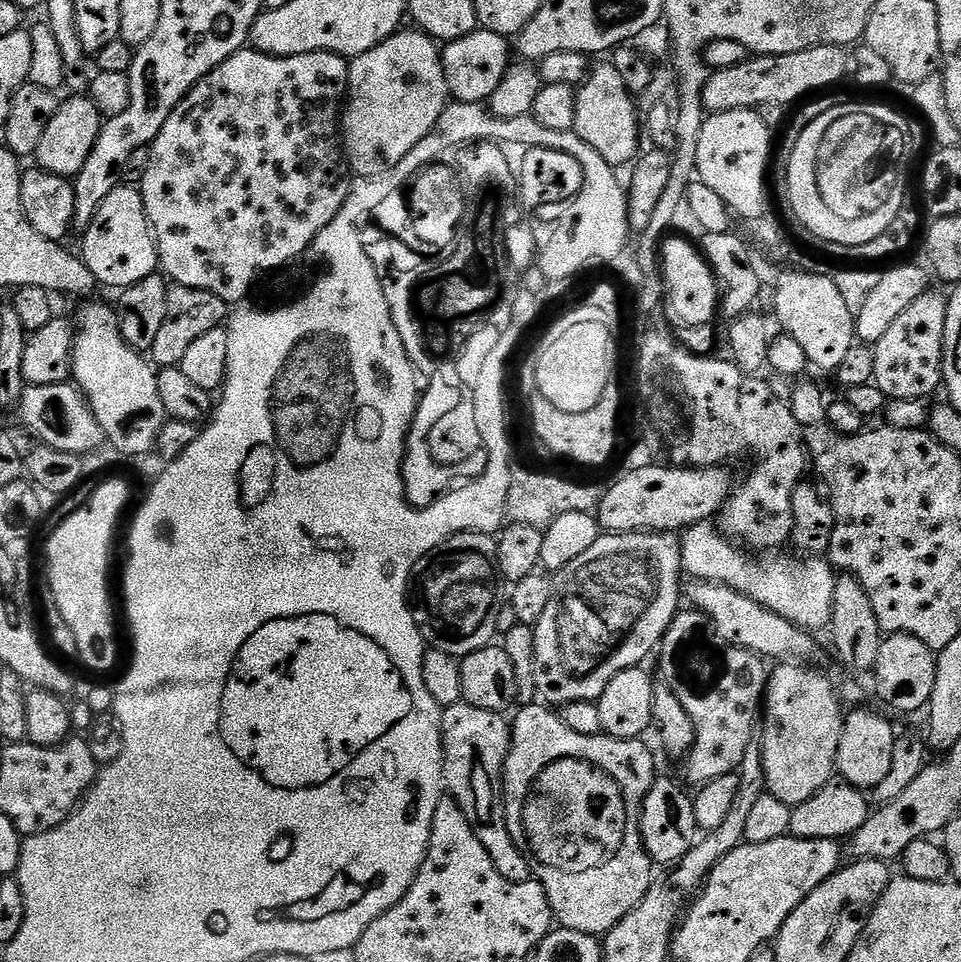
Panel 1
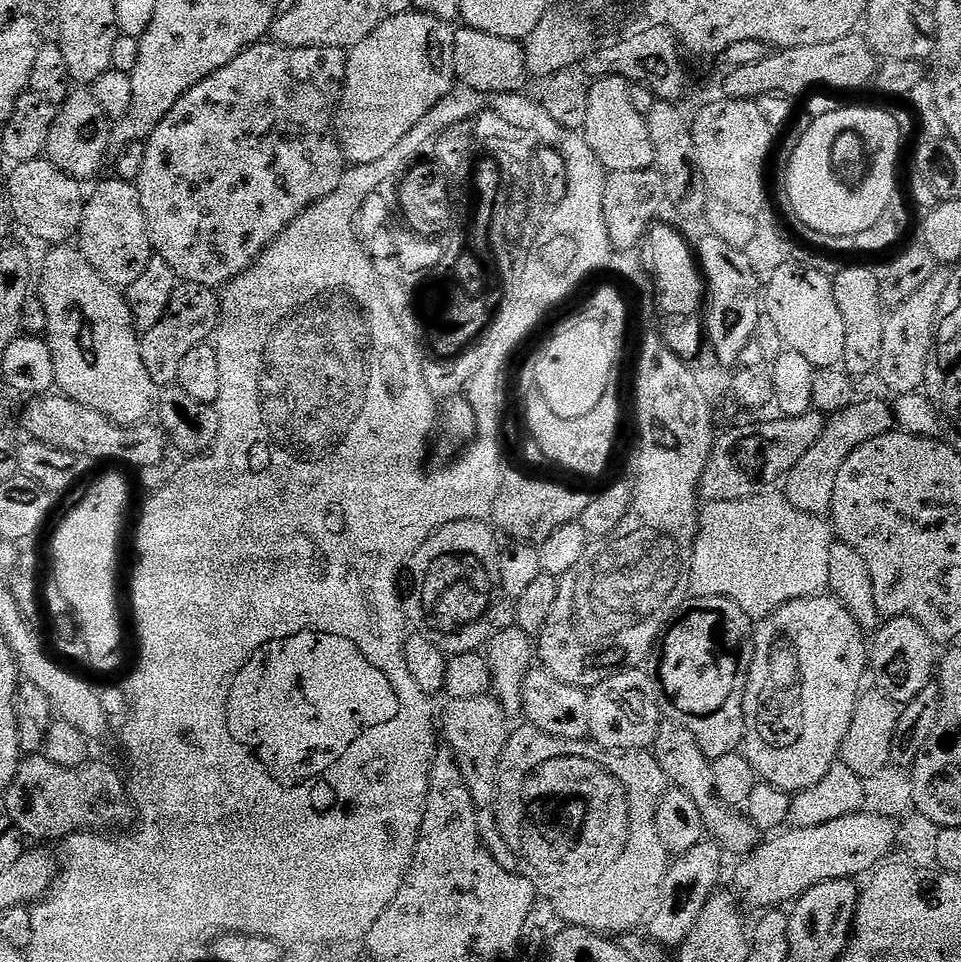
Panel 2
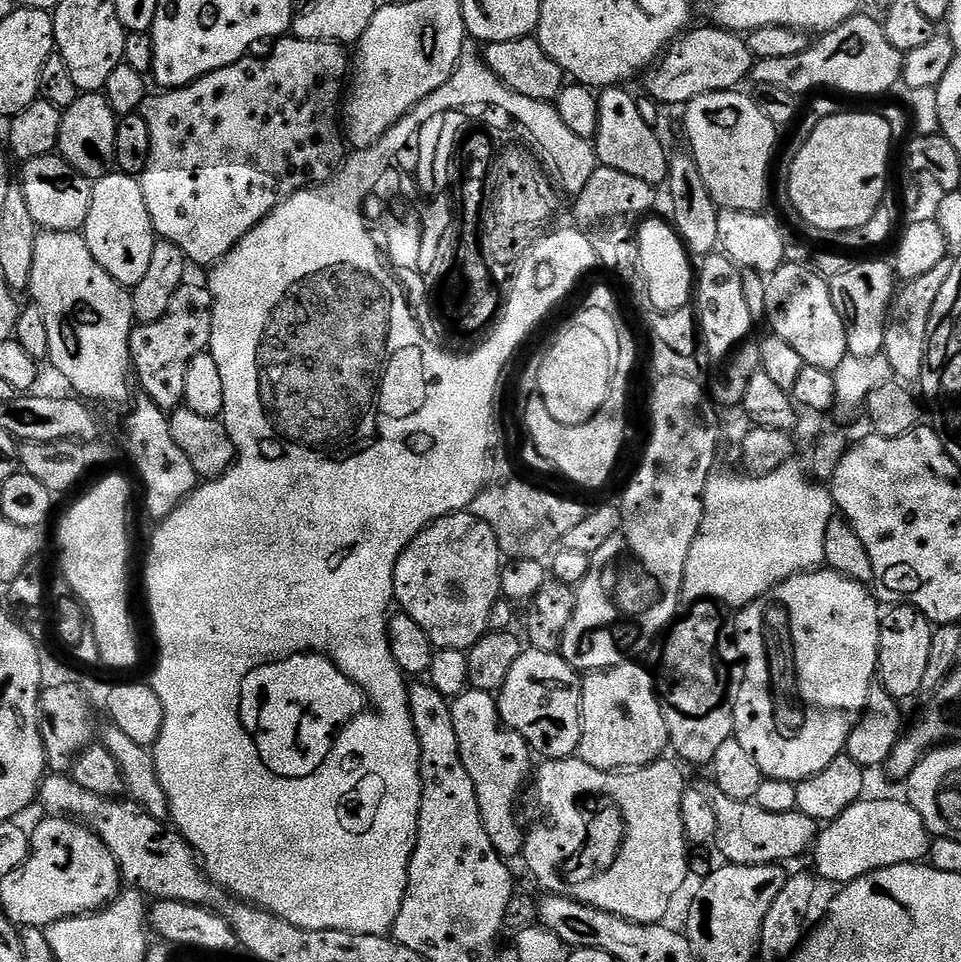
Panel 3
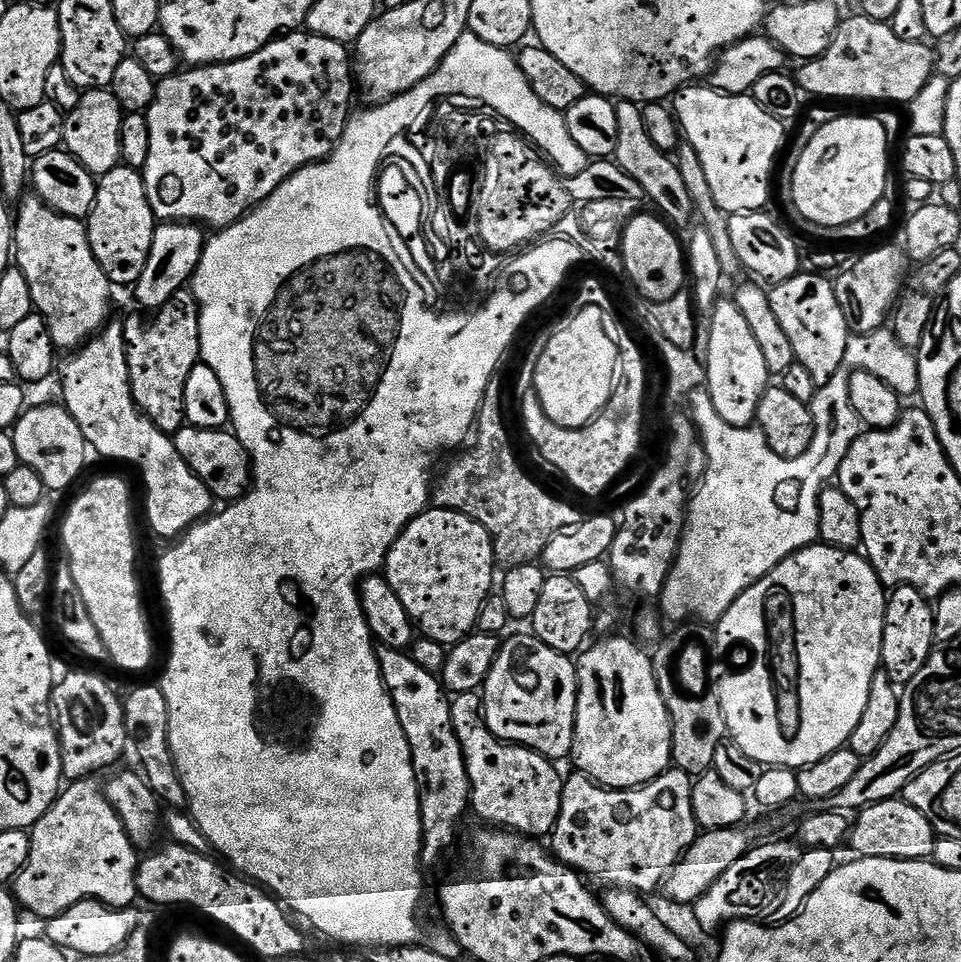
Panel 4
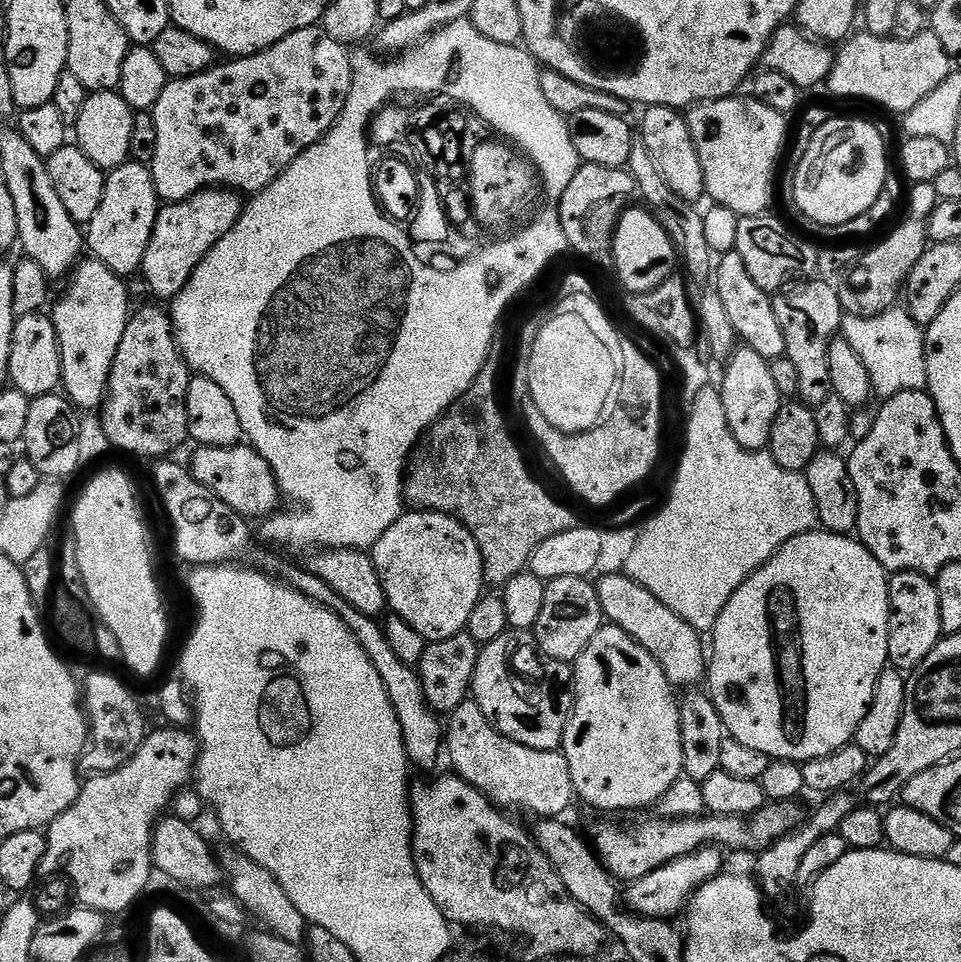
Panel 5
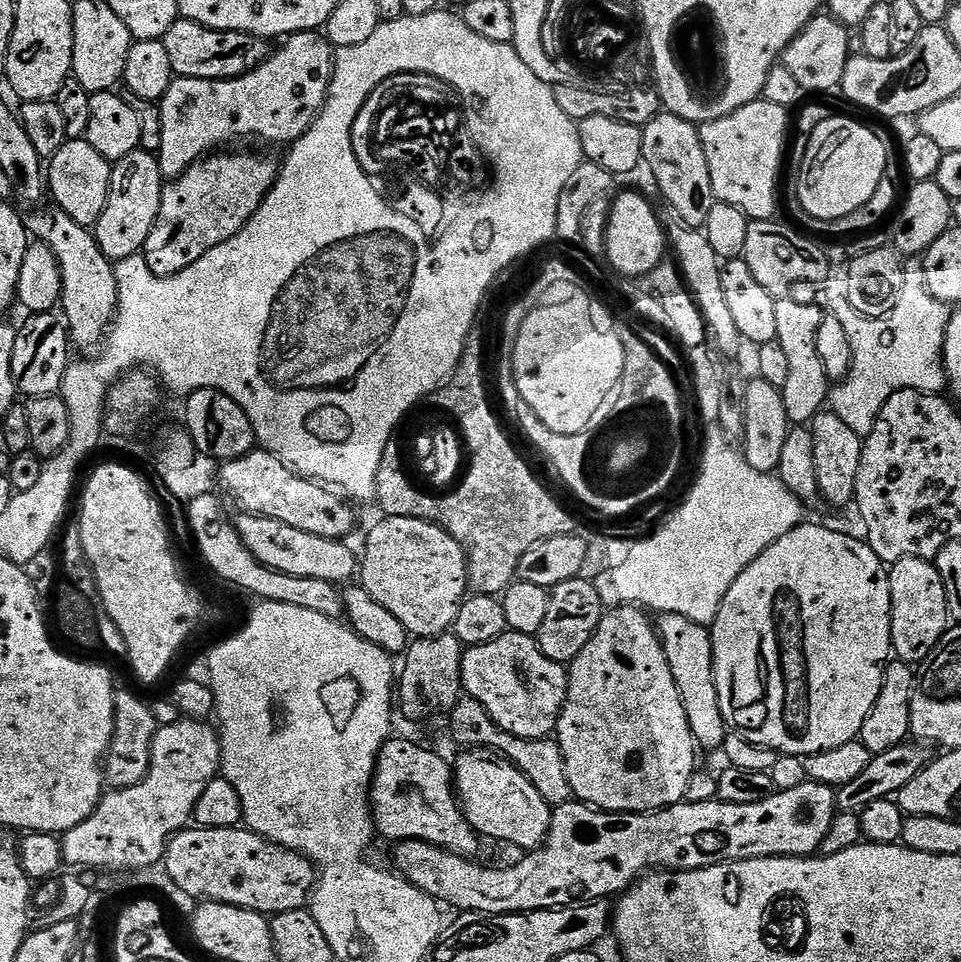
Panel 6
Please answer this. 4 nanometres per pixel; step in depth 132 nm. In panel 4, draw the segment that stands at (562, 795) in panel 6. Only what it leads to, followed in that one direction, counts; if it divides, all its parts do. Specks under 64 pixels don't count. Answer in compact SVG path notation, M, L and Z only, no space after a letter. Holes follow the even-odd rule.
M467 692L461 696L452 696L452 709L450 710L450 718L454 722L454 734L458 734L458 742L462 746L462 754L464 755L464 761L466 762L466 770L468 771L468 777L470 778L470 786L472 787L472 798L470 801L471 811L477 812L482 819L485 820L485 825L491 826L496 830L507 830L515 832L521 836L527 836L529 838L544 838L549 835L555 829L556 823L558 822L558 814L562 810L562 794L564 793L564 782L565 777L560 776L560 772L555 763L550 761L541 754L541 752L535 752L529 748L523 748L521 744L505 744L503 740L500 740L495 734L490 731L484 721L484 701L480 692Z

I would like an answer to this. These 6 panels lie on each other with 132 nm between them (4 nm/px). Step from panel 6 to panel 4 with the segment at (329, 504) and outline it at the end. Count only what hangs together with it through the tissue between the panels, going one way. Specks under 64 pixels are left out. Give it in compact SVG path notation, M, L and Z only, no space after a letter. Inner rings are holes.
M185 426L175 433L176 449L182 454L182 459L198 478L210 490L210 494L217 501L231 502L240 499L245 492L249 491L252 483L252 461L248 459L246 446L237 438L231 430L202 430Z

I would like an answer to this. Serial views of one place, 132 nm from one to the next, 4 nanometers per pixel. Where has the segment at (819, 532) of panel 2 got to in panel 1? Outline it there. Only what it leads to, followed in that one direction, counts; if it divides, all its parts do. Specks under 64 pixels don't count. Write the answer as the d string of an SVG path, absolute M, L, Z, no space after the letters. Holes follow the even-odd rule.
M712 522L696 524L687 529L680 541L680 548L684 558L684 572L692 575L692 578L730 586L754 598L754 602L766 606L791 624L797 624L799 628L813 634L819 633L819 628L827 629L831 625L837 573L827 559L801 558L796 554L772 554L757 559L755 555L733 543Z

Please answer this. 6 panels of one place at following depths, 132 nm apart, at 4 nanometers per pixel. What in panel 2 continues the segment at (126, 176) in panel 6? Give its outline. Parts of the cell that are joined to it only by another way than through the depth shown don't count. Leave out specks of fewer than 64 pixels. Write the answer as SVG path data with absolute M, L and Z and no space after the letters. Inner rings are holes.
M101 179L84 201L84 213L78 233L78 251L106 278L106 282L121 290L127 288L146 270L152 261L154 249L148 233L146 214L142 210L142 198L131 180ZM104 180L104 181L103 181ZM101 183L101 184L100 184ZM100 184L100 185L99 185Z

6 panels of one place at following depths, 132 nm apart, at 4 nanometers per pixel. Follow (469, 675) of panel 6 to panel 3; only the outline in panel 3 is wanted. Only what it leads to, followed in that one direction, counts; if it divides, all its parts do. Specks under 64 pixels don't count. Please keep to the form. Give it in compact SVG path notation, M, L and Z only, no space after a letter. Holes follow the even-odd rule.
M525 647L518 662L510 666L510 674L506 674L506 682L498 693L501 725L522 734L537 757L549 760L575 757L582 738L581 683L581 673L571 668L559 652Z

